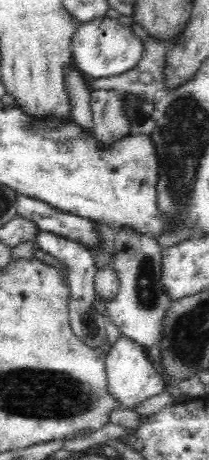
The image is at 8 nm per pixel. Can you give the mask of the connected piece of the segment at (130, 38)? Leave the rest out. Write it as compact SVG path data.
M108 16L78 25L72 36L71 48L75 67L92 79L118 76L136 68L144 52L144 44L132 33L130 27L122 26L120 21Z

